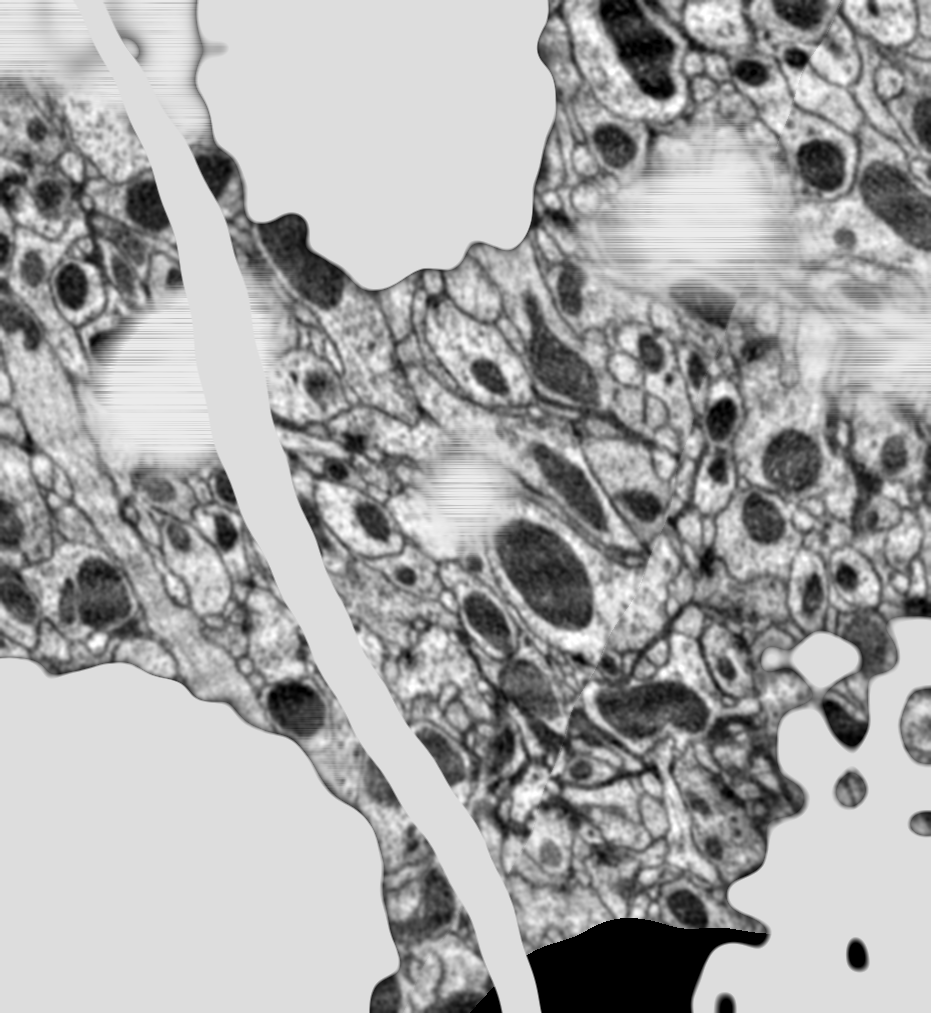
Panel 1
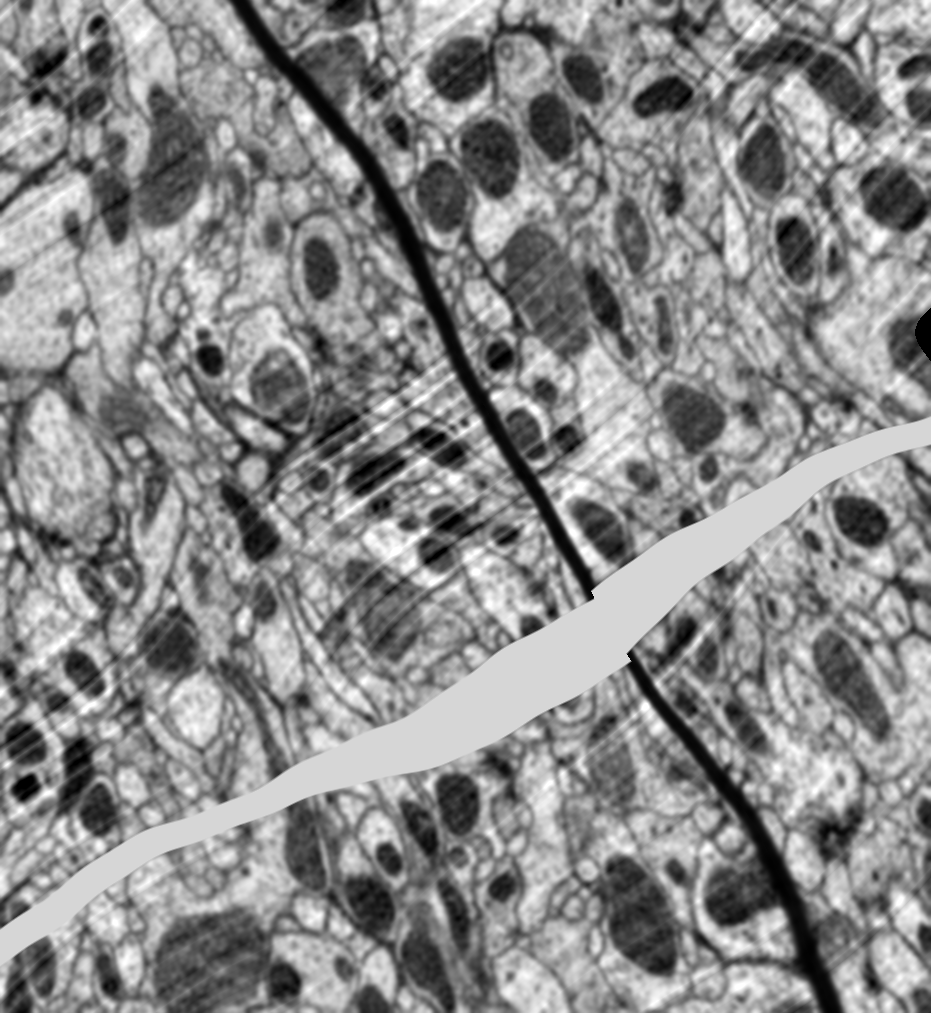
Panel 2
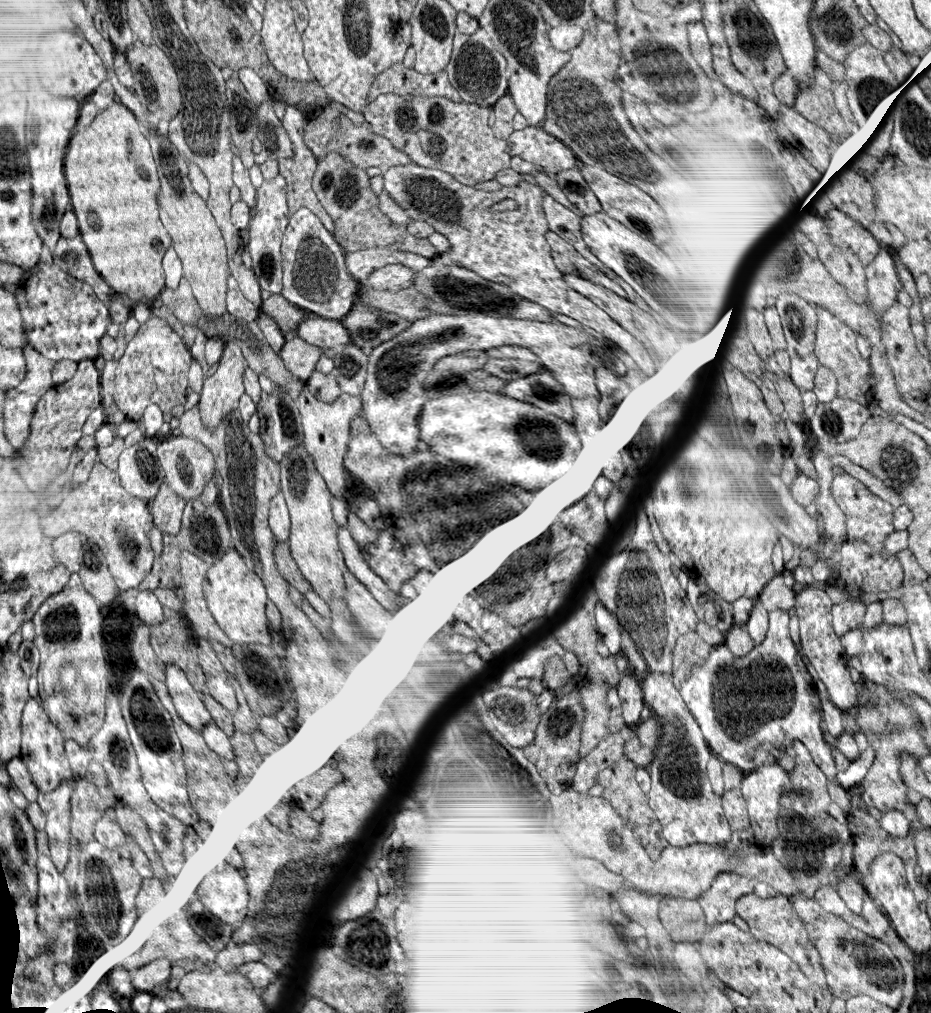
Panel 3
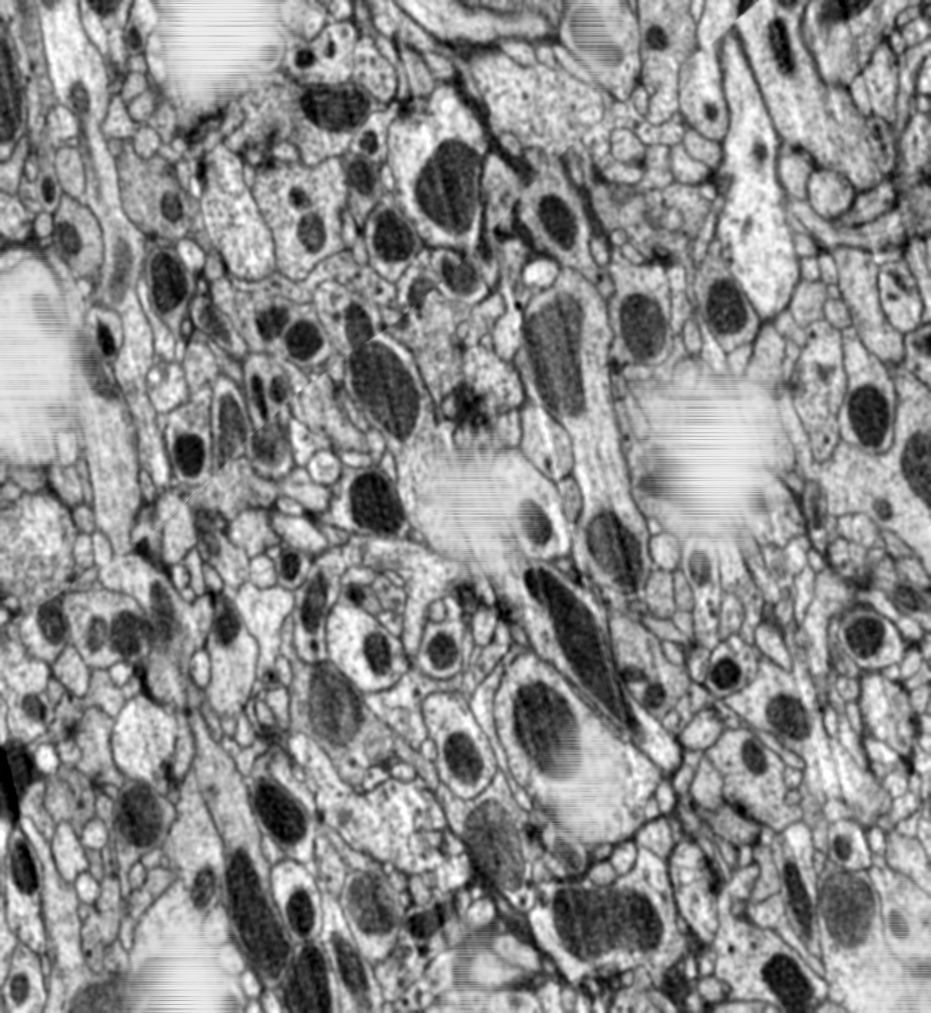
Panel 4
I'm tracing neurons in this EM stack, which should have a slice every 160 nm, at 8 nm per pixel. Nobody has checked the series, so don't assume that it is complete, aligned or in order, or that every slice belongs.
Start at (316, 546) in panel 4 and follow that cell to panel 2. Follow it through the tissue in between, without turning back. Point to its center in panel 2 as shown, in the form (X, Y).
(261, 436)

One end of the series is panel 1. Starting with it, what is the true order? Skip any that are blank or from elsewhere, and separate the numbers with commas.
1, 4, 3, 2

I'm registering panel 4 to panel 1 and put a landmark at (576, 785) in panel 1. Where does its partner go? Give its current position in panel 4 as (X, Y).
(493, 985)

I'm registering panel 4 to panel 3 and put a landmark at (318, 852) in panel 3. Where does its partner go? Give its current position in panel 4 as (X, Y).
(116, 967)

